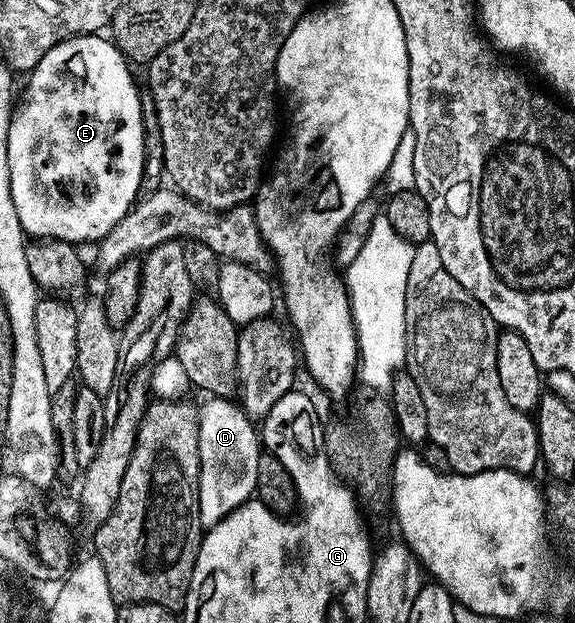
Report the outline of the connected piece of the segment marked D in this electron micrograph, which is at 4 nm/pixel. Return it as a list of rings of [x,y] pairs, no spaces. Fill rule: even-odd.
[[[214,397],[205,401],[198,408],[199,515],[202,528],[208,529],[256,494],[263,447],[254,422],[236,402]]]

